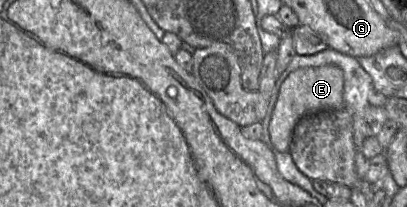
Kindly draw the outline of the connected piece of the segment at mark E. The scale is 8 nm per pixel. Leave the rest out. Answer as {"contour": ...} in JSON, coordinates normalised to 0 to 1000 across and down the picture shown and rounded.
{"contour":[[[826,314],[744,324],[715,348],[693,401],[661,594],[671,705],[688,734],[710,734],[720,628],[744,560],[845,517],[843,343]]]}

